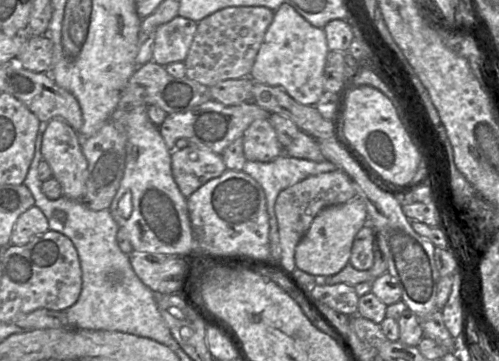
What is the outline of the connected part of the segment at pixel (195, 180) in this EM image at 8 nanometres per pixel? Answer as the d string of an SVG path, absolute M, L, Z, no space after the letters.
M192 142L171 152L171 169L173 178L185 198L227 170L221 154Z

